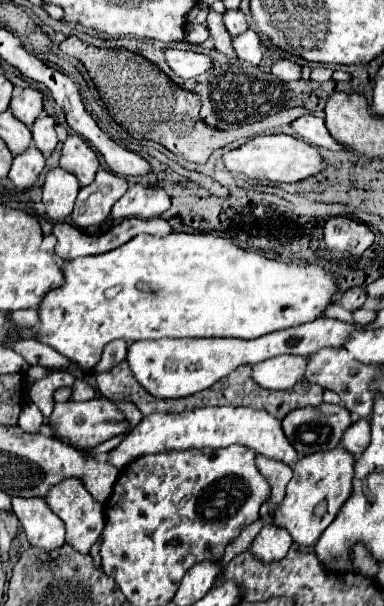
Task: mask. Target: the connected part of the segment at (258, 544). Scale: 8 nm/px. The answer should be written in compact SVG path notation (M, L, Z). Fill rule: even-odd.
M267 522L257 534L257 538L251 542L249 552L255 556L255 560L263 560L269 564L271 560L281 560L291 548L291 544L293 544L291 534L285 528Z

